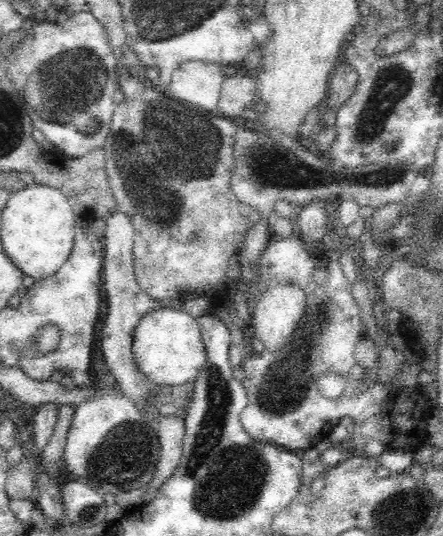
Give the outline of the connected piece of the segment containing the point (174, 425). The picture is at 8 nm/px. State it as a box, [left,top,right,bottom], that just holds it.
[146,417,185,499]

